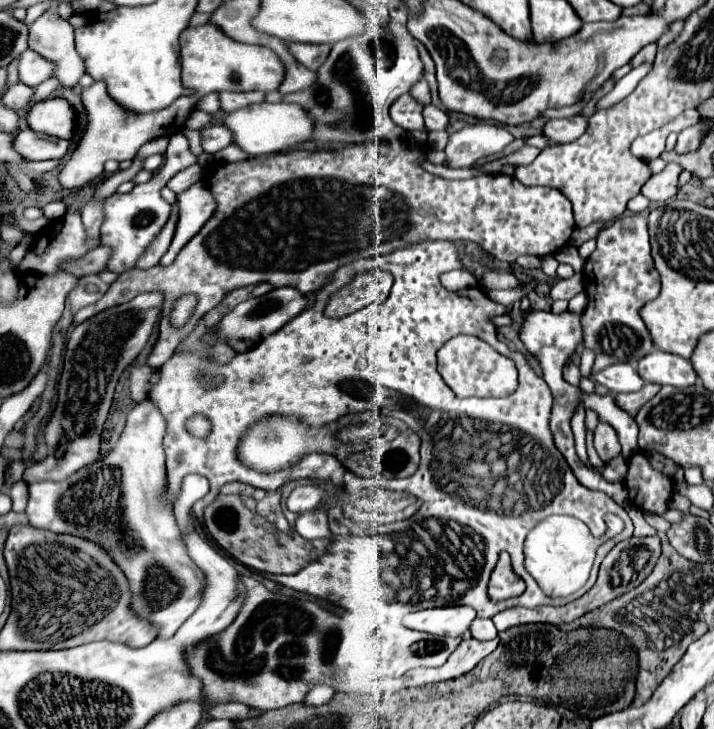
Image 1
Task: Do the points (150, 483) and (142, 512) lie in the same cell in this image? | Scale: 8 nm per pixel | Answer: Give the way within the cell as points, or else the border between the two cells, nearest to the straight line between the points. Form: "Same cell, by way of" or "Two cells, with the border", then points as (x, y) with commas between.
Same cell, by way of (149, 498)

